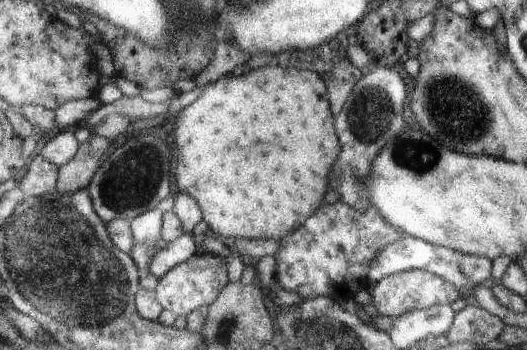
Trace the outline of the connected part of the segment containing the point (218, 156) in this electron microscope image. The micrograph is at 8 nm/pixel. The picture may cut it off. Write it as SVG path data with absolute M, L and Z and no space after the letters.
M267 65L241 77L223 77L207 85L203 95L179 113L173 135L179 149L177 187L199 201L205 221L229 243L241 237L273 237L281 241L301 227L323 205L331 187L329 175L341 151L327 97L327 81L313 71L281 65Z

